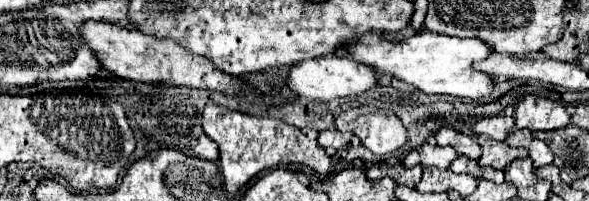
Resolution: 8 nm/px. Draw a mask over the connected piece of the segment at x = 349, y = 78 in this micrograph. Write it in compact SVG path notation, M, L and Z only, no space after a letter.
M325 55L325 57L315 57L315 59L305 59L299 61L291 67L285 85L289 87L289 91L297 93L303 99L309 101L331 101L337 97L351 97L351 95L359 95L371 87L377 85L377 73L367 67L367 65L359 65L347 57L337 57L337 55Z

